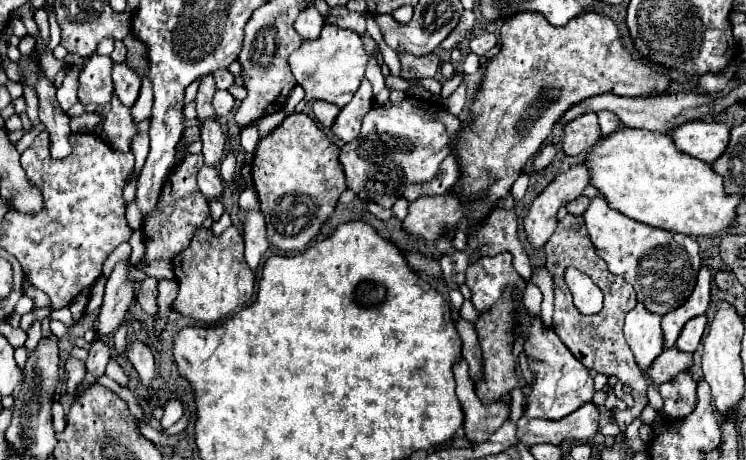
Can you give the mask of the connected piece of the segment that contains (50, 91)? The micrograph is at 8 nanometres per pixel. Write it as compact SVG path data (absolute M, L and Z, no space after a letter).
M44 74L36 84L36 94L40 98L40 120L50 134L52 158L66 158L68 154L72 154L72 144L68 142L72 134L70 118L60 110L56 102L56 88Z

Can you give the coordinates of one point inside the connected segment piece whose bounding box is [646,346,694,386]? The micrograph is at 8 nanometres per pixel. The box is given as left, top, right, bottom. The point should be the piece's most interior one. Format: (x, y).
(672, 361)

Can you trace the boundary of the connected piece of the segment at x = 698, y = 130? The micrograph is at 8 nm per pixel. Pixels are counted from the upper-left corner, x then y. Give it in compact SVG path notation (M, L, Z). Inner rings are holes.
M696 120L696 122L686 122L676 126L672 132L672 138L678 150L712 164L726 150L730 128L720 122Z

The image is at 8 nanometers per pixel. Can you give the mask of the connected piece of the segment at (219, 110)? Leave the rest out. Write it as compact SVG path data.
M216 90L214 100L212 100L216 116L228 116L230 110L234 108L234 104L236 104L236 100L234 100L234 96L228 90Z

